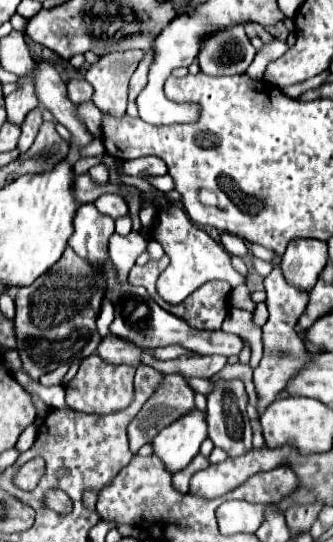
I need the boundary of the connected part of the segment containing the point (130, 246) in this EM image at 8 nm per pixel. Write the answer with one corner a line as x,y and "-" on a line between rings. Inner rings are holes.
131,231
127,237
121,237
115,233
111,237
109,253
111,253
111,259
117,267
119,281
125,282
128,279
129,269
135,265
135,259
139,257
139,253
145,247
147,247
147,241
141,237
141,233

